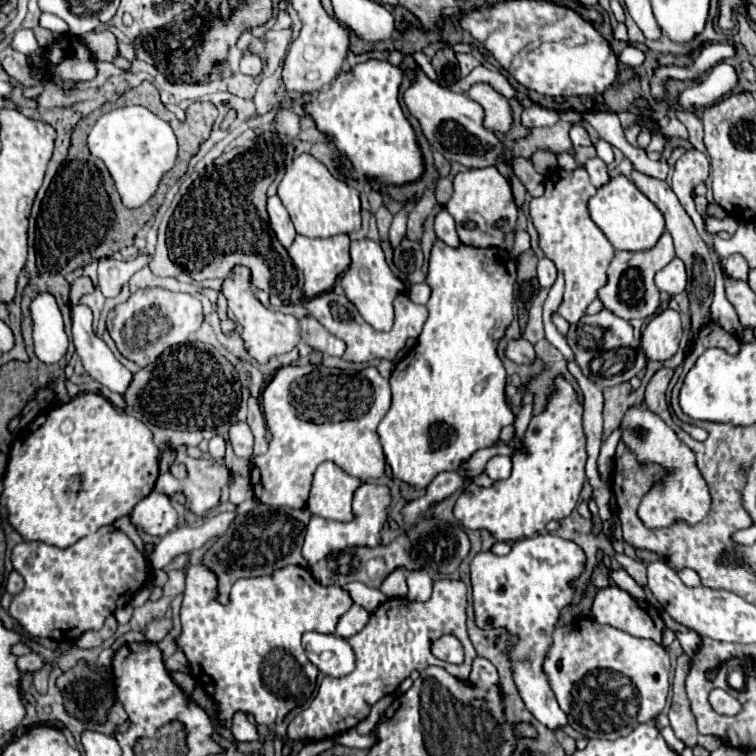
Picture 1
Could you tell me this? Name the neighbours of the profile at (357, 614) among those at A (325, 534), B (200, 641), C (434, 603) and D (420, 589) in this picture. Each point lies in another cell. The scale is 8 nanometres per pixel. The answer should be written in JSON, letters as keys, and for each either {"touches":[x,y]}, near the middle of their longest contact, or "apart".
{"A":"apart","B":{"touches":[341,617]},"C":{"touches":[361,629]},"D":"apart"}

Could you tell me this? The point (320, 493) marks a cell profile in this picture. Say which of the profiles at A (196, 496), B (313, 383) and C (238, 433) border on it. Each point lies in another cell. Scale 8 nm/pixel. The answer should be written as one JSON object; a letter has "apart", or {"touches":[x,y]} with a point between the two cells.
{"A":"apart","B":{"touches":[337,466]},"C":"apart"}

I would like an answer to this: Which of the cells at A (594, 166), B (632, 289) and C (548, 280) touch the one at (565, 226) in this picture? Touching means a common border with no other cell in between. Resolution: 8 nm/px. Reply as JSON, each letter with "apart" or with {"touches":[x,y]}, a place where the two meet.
{"A":{"touches":[589,177]},"B":{"touches":[606,274]},"C":{"touches":[552,261]}}

